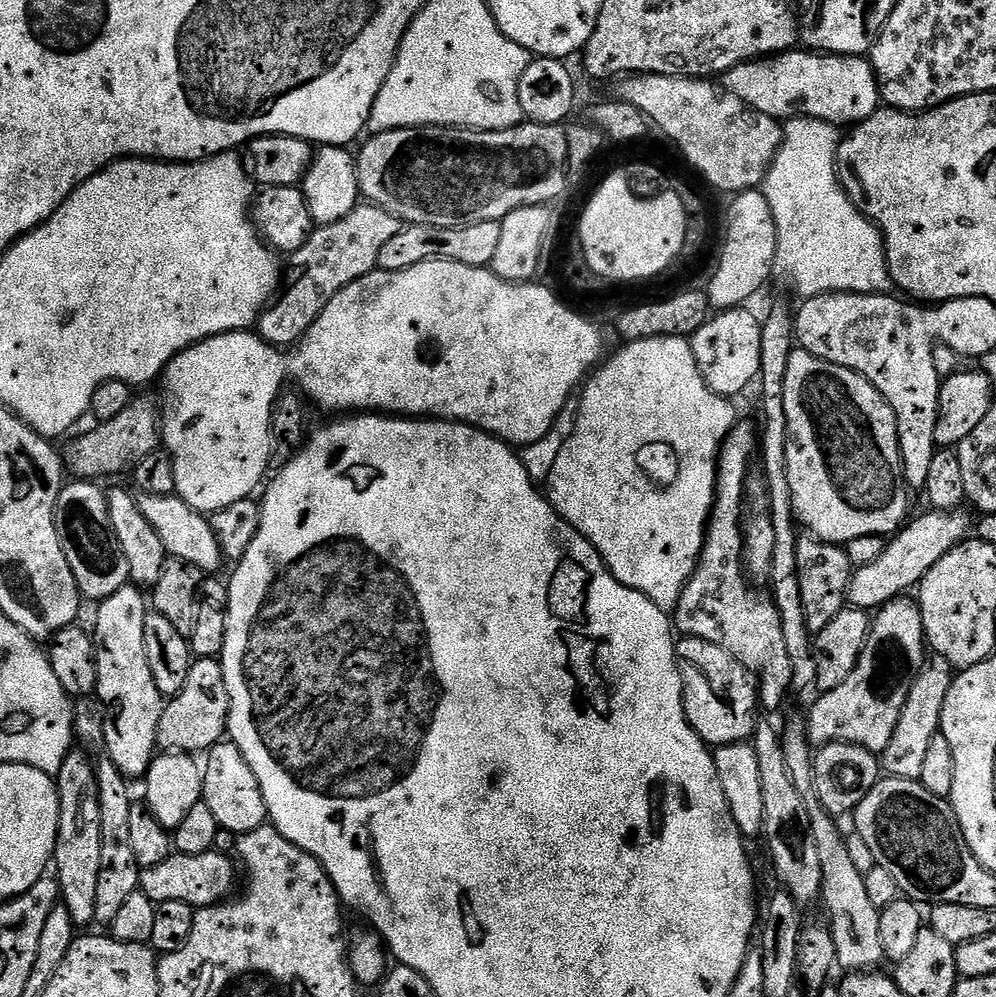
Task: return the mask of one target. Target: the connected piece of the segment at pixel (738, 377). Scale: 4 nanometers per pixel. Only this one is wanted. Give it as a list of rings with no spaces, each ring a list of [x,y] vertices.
[[[749,307],[723,309],[690,338],[695,361],[703,380],[717,396],[736,398],[760,375],[762,352],[762,320]]]

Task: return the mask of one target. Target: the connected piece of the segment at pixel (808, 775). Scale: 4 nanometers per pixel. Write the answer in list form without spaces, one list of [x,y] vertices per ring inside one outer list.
[[[803,719],[792,720],[782,728],[780,742],[786,758],[786,770],[794,782],[794,790],[802,794],[802,802],[808,811],[808,833],[812,836],[814,850],[818,850],[818,862],[822,862],[822,901],[828,910],[827,923],[832,929],[836,962],[845,973],[867,972],[876,970],[885,963],[882,950],[882,937],[878,922],[880,909],[870,902],[866,894],[864,876],[858,874],[850,859],[850,850],[846,850],[845,833],[840,833],[837,817],[829,812],[818,802],[818,794],[814,790],[814,774],[812,773],[813,745],[808,739],[808,730]]]

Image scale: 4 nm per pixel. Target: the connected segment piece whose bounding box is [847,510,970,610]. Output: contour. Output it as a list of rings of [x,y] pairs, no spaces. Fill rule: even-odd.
[[[928,510],[925,513],[925,516],[918,517],[916,521],[913,519],[905,523],[904,527],[885,543],[884,553],[882,558],[878,558],[878,562],[870,562],[870,566],[862,566],[853,571],[847,599],[851,607],[879,610],[890,601],[903,597],[911,588],[913,591],[919,585],[923,576],[949,550],[964,543],[970,532],[970,524],[968,528],[968,520],[963,511],[945,514]]]

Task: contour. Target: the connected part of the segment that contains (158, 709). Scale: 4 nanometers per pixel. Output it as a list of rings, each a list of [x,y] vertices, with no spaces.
[[[126,586],[110,598],[99,601],[96,612],[96,665],[98,682],[95,695],[104,707],[104,743],[107,759],[118,766],[125,778],[143,778],[148,774],[158,752],[156,735],[158,722],[164,713],[166,698],[154,686],[154,674],[150,674],[150,662],[146,662],[144,641],[144,617],[146,596],[135,586]]]

